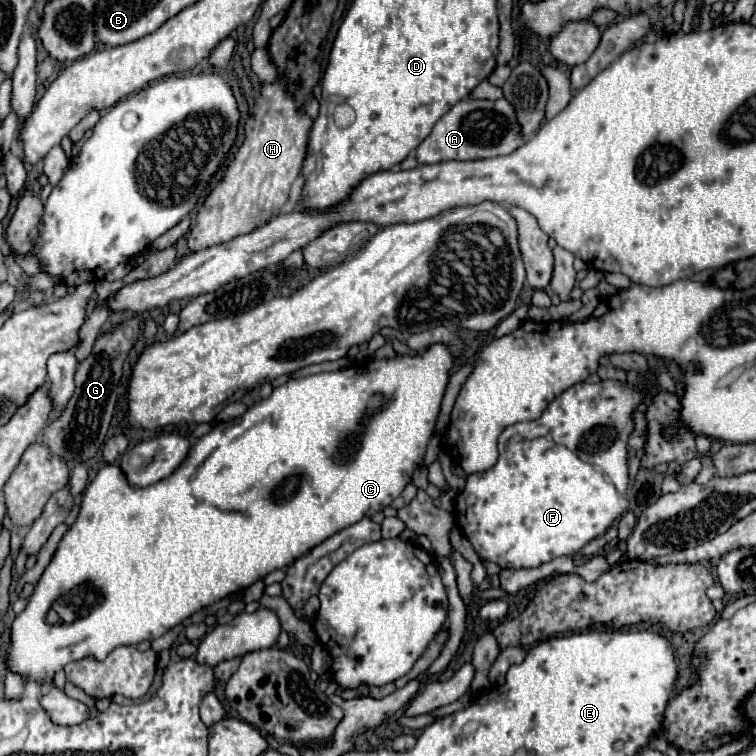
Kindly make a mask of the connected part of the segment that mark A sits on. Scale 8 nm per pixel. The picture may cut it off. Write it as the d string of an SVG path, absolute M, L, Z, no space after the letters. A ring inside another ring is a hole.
M461 100L451 108L443 118L437 120L431 136L423 140L417 148L419 164L439 164L445 160L477 160L477 158L493 158L515 152L525 144L525 136L519 128L519 120L515 116L515 108L501 100Z

